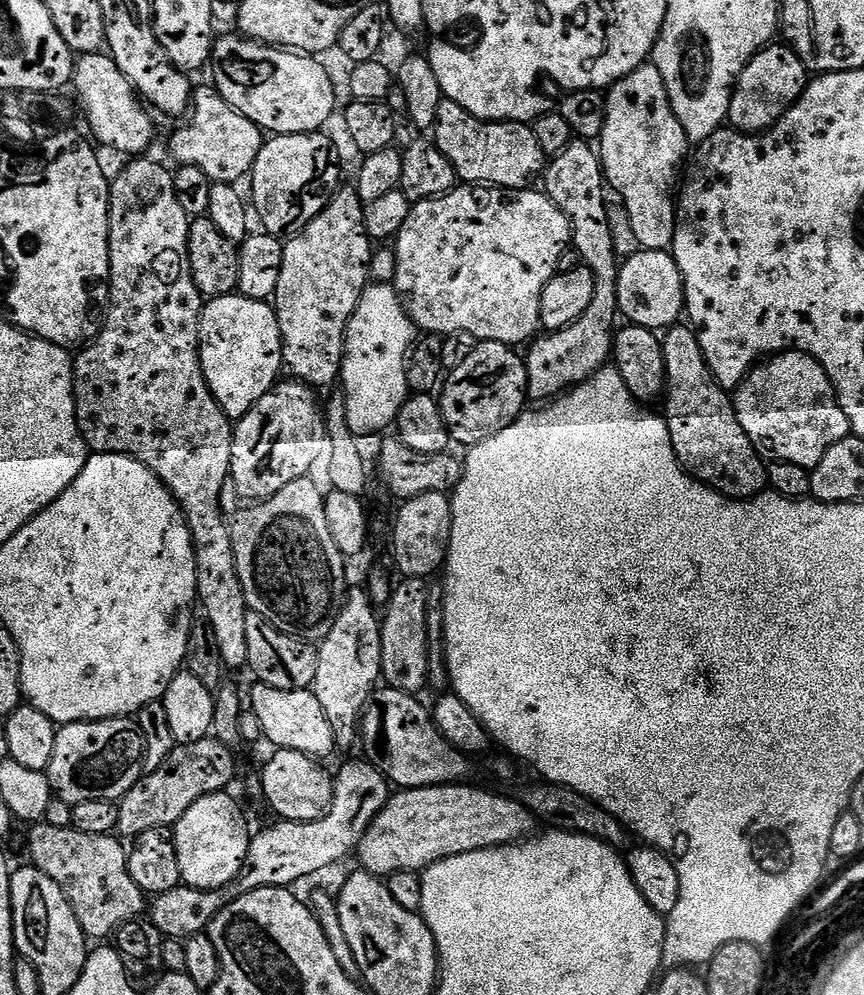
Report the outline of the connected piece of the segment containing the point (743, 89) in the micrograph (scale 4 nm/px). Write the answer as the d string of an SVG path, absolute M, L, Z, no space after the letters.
M773 42L768 47L761 48L736 79L736 87L732 89L730 98L727 123L737 132L759 134L773 128L808 86L809 65L801 60L794 49L779 43Z

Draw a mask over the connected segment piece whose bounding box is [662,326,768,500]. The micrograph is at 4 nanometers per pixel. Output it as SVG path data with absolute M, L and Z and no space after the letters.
M673 326L667 329L662 336L662 347L664 349L664 387L666 389L662 396L662 405L664 404L662 415L668 422L668 429L670 430L672 445L676 451L676 458L679 460L681 468L683 468L688 475L694 477L695 480L702 481L703 484L707 484L710 488L715 488L716 491L723 494L723 496L728 496L731 500L751 500L752 497L761 495L761 493L765 491L766 485L768 484L768 469L765 461L754 450L754 446L750 442L750 438L742 430L742 426L736 417L736 405L733 397L729 395L725 389L721 388L720 385L717 384L715 378L712 377L712 371L708 369L708 364L704 360L702 350L698 346L698 338L696 337L695 332L692 331L691 327L680 327L681 326Z

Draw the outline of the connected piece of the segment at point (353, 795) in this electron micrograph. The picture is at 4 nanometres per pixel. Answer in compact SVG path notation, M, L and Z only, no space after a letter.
M360 760L342 765L340 773L335 773L332 803L324 815L316 820L280 820L262 829L257 836L255 833L249 839L246 858L238 874L224 885L223 895L231 898L258 888L288 888L295 880L304 880L338 863L343 856L351 852L353 855L364 831L384 809L390 795L390 784L384 779L384 773L375 764Z

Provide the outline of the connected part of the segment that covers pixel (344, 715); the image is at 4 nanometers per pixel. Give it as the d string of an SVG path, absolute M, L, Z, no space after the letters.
M358 586L341 608L339 605L324 639L318 644L316 677L311 691L315 692L318 702L322 702L322 710L326 710L326 718L341 749L357 743L360 713L364 711L368 697L376 691L382 676L380 625L377 609L369 603L365 589Z

